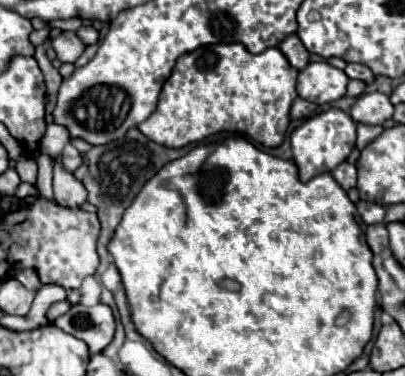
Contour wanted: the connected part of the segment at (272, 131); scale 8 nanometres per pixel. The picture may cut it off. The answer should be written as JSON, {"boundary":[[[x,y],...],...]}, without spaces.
{"boundary":[[[211,44],[183,54],[161,88],[155,112],[137,128],[157,144],[181,148],[217,132],[241,134],[275,148],[289,128],[289,108],[297,98],[297,70],[279,48],[251,54],[243,44]]]}

